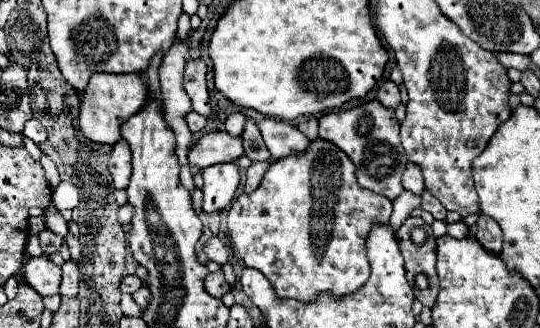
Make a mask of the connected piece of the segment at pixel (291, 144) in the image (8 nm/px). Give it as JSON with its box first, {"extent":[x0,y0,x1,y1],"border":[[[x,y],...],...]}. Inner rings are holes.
{"extent":[257,117,309,159],"border":[[[267,117],[263,121],[257,121],[257,127],[273,159],[281,159],[285,155],[305,151],[305,147],[309,145],[309,139],[297,127],[289,125],[287,121]]]}

